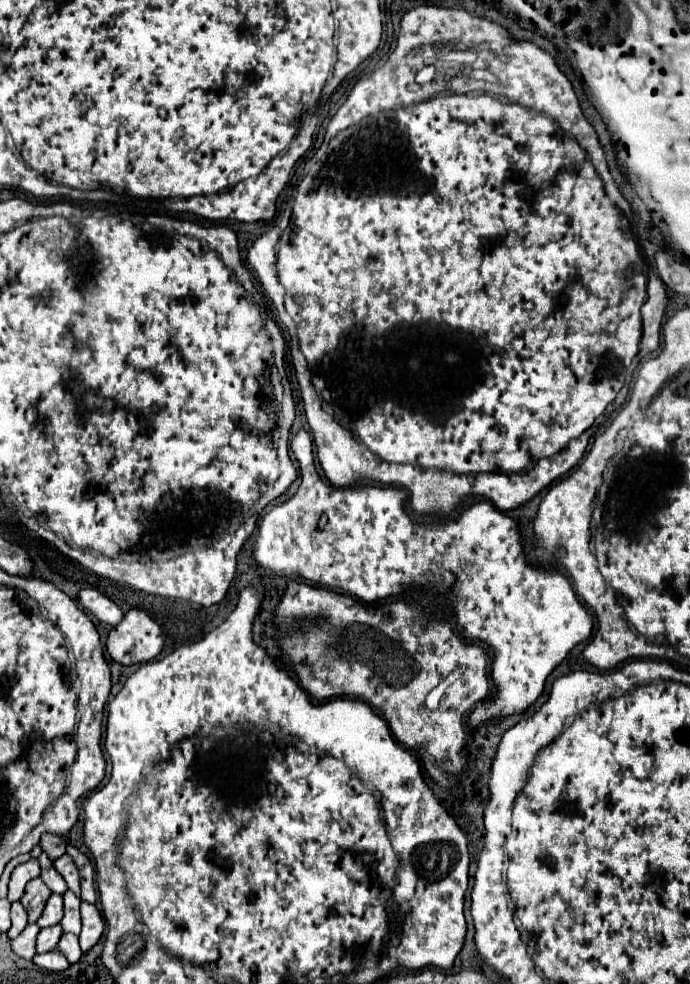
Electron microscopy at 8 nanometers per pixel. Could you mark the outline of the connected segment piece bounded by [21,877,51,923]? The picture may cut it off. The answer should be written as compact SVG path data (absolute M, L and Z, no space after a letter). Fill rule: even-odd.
M41 877L31 879L27 883L25 893L21 897L21 903L23 903L23 907L29 913L29 923L35 923L37 917L43 913L43 907L47 903L49 895L51 895L51 889L47 889L47 885L43 885L43 879Z

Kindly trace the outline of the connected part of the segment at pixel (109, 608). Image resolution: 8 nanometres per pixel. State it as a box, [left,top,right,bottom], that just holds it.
[79,589,123,625]

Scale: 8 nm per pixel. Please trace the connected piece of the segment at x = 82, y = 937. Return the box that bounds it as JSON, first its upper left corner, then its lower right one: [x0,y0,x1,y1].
[79,901,105,951]

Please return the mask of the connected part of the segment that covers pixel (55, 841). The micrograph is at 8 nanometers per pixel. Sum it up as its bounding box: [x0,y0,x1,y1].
[41,833,67,859]

